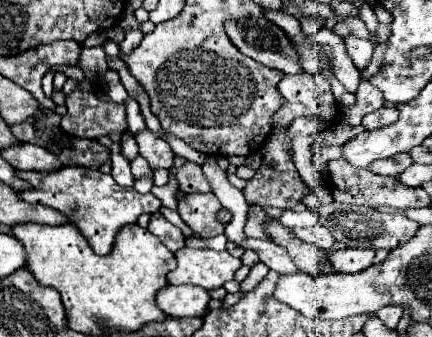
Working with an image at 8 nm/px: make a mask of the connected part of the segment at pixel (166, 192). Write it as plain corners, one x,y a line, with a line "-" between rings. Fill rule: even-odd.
175,156
173,166
169,168
169,182
167,182
165,186
153,186
153,190
151,190
151,192
163,202
165,208
173,208
173,210
177,210
175,194
177,194
177,190
179,190
179,184
177,184
177,178
175,178
175,170
177,170
179,166
183,166
183,164
185,164
185,158

